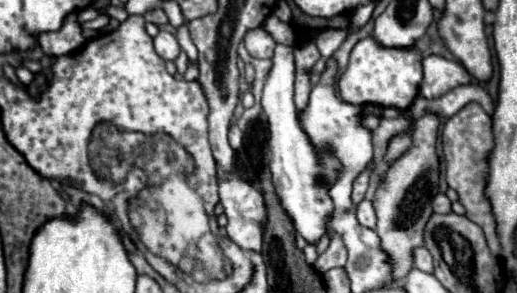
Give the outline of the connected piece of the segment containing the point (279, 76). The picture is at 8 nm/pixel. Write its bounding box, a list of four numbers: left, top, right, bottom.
[262,43,340,243]

